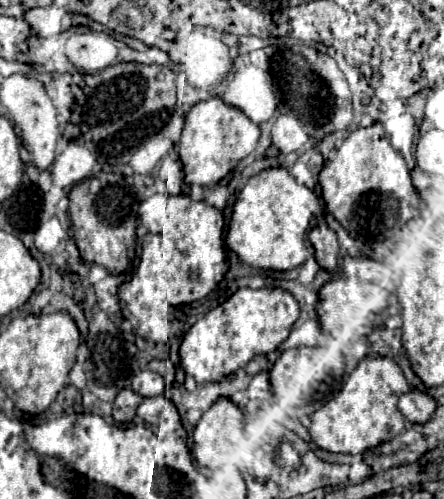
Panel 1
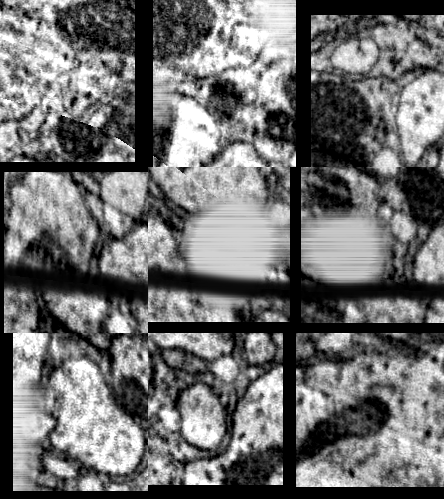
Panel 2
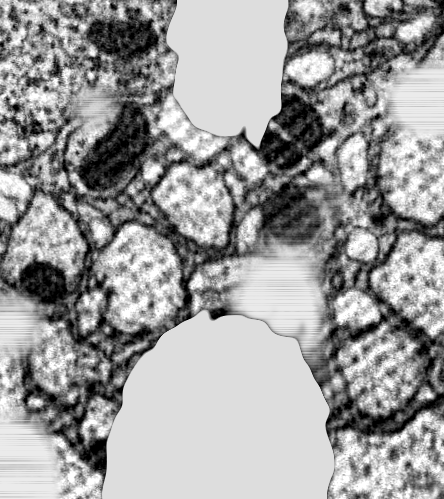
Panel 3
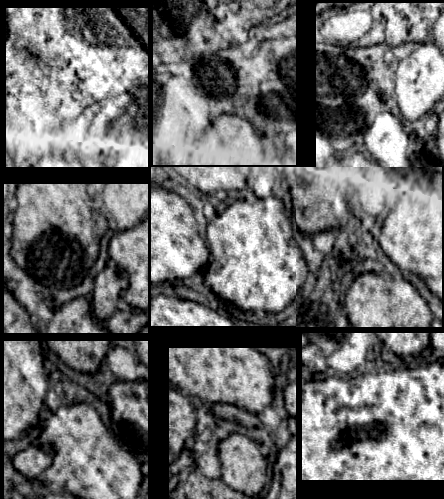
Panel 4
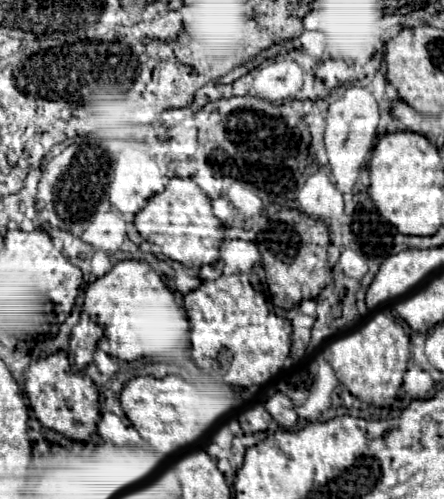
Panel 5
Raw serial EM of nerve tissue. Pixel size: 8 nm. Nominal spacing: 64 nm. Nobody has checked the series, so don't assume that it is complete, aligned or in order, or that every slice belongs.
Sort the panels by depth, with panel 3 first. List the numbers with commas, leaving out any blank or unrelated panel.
3, 1, 5, 2, 4

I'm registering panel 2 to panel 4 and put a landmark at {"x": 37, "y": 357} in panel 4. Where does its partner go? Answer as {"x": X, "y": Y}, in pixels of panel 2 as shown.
{"x": 32, "y": 312}

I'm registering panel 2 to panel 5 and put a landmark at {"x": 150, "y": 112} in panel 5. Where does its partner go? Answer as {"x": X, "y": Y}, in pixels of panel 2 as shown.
{"x": 219, "y": 70}

